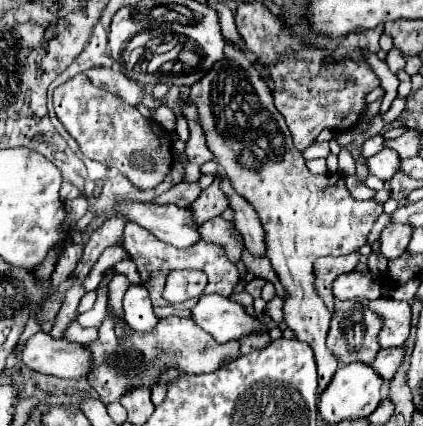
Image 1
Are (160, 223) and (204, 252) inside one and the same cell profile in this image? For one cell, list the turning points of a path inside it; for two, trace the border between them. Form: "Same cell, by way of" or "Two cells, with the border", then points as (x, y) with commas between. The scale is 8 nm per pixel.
Two cells, with the border (133, 222), (153, 233), (157, 239), (169, 243), (169, 245), (173, 245), (177, 249), (188, 249), (202, 240)

